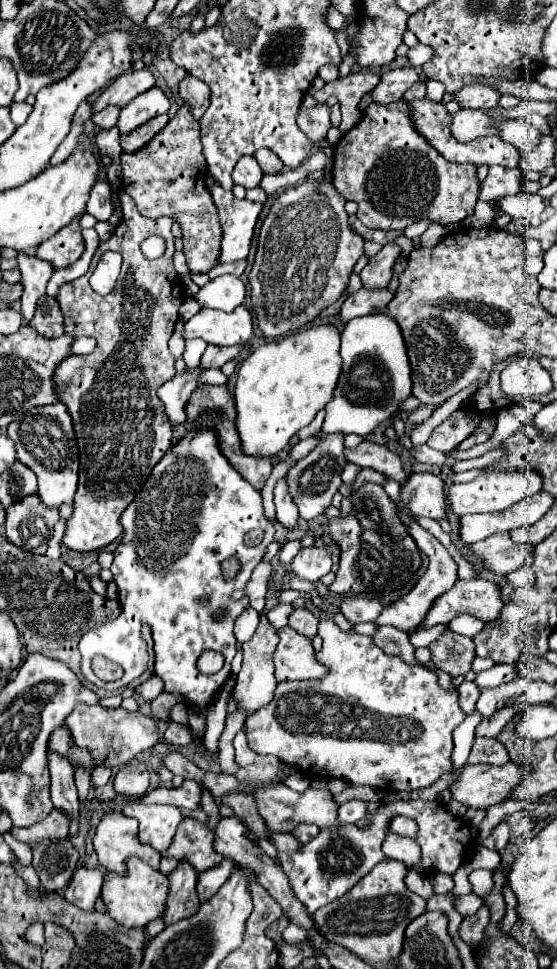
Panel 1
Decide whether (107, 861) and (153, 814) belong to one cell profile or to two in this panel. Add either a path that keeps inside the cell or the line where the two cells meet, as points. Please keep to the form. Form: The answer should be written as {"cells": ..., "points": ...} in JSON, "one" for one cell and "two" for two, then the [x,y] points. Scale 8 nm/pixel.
{"cells":"two","points":[[123,812],[123,815],[137,819],[138,838],[141,840],[141,843],[150,845],[162,854]]}

